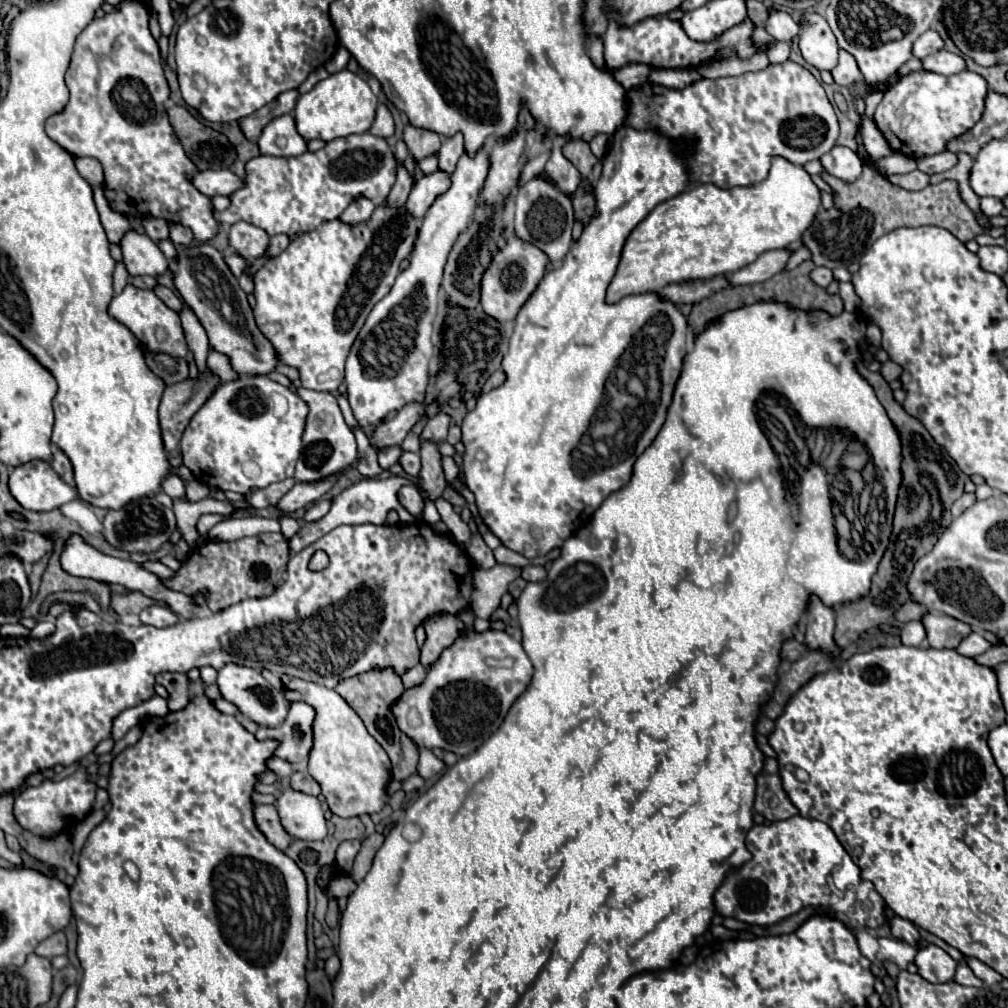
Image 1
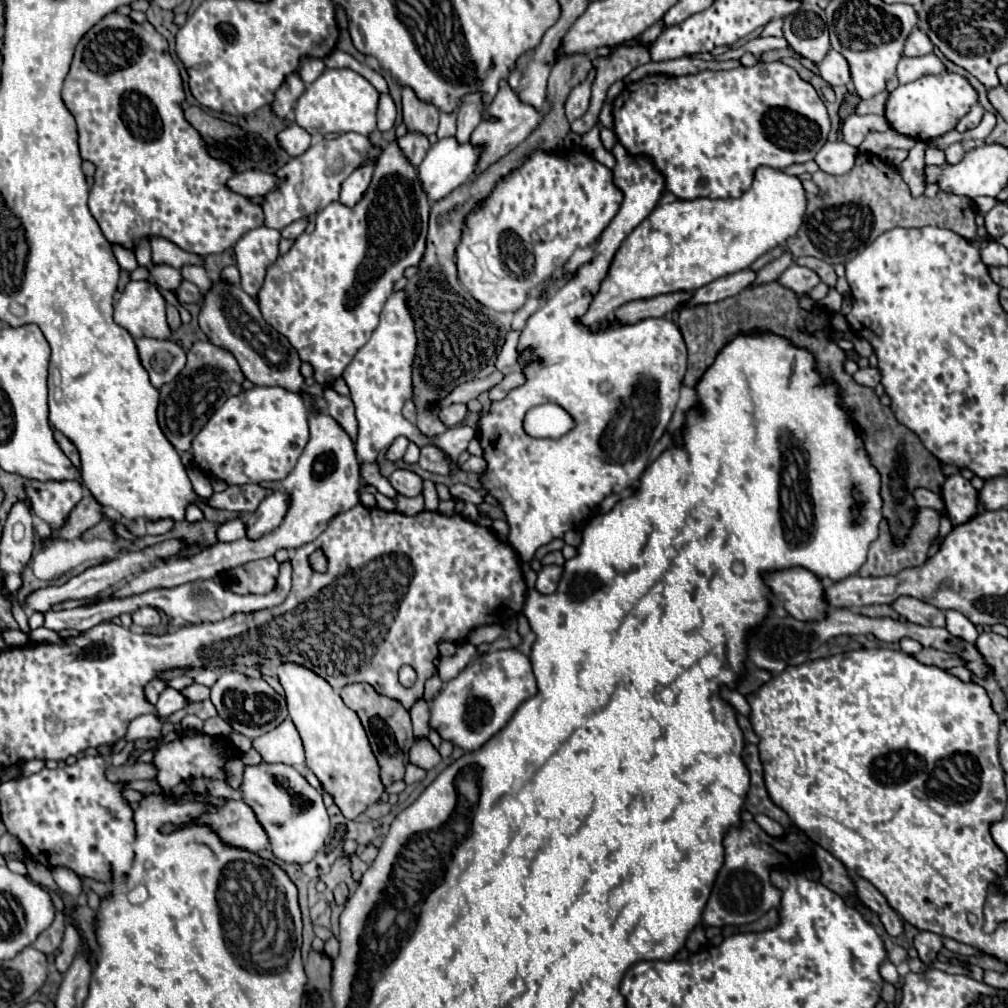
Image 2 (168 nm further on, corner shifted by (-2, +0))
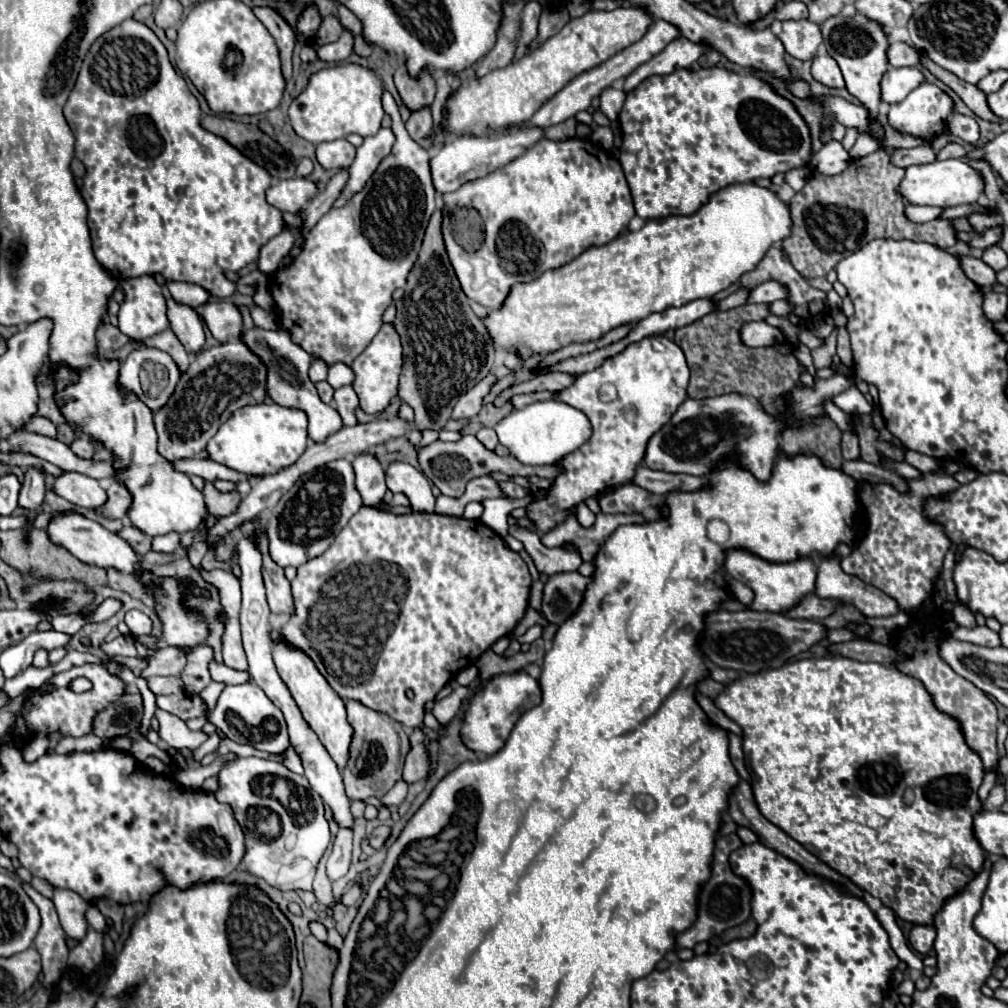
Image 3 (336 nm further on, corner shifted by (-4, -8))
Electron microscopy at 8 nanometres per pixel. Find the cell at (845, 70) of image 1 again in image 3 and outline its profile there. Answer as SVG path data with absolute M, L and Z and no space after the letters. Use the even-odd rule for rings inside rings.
M821 48L813 58L813 78L829 88L845 88L843 74L839 72L839 64Z

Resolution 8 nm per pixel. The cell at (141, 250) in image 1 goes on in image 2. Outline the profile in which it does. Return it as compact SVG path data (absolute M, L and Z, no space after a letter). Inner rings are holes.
M149 266L151 276L155 280L155 284L163 290L163 292L171 292L175 294L175 290L179 288L179 284L183 282L183 276L179 270L171 268L171 266Z

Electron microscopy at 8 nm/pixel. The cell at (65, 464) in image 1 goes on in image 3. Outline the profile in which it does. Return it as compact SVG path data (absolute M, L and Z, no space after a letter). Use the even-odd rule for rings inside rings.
M87 436L77 438L77 440L71 444L71 450L73 450L73 454L77 454L77 456L83 458L83 460L89 460L89 458L93 456L93 446L91 446L91 442L89 442Z

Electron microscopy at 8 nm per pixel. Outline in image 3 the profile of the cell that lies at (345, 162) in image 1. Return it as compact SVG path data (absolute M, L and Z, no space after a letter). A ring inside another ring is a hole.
M347 140L323 142L317 146L317 160L325 170L345 170L355 160L355 146Z

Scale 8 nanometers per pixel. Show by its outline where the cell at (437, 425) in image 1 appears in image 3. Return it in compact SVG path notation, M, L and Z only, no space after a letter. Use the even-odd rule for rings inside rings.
M489 374L475 388L471 388L467 394L463 394L459 398L459 402L455 404L451 418L453 420L469 420L469 418L473 418L481 410L481 400L489 392L489 388L491 388L493 382L495 382L495 378Z

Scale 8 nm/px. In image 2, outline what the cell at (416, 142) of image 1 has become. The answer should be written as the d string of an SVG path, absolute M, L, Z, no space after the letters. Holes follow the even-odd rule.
M403 86L401 88L403 96L403 120L409 130L419 130L425 134L437 132L439 126L439 108L435 108L429 102L423 102L417 98L417 94Z

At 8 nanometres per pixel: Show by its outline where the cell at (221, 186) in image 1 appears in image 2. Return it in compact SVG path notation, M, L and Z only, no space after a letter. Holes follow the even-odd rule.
M259 170L241 172L229 180L231 190L235 190L237 194L243 194L243 196L249 196L249 198L267 196L269 192L277 190L281 184L283 184L283 178L279 178L277 174L259 172Z

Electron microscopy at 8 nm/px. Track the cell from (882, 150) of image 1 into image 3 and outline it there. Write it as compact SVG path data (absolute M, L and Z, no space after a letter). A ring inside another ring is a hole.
M935 160L933 164L907 168L907 174L899 186L899 192L911 204L927 204L937 208L975 204L985 192L985 178L979 170L971 168L965 160L943 160L943 162Z

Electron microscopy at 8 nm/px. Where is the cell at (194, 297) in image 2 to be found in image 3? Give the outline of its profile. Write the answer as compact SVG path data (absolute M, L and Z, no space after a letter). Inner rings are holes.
M229 300L205 302L197 308L197 314L211 328L211 334L221 342L225 342L227 338L239 338L243 332L241 314L237 306L233 306L233 302Z

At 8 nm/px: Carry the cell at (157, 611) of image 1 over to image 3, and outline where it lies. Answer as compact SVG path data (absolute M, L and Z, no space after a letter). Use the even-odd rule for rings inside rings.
M129 610L125 614L125 624L129 626L129 630L131 630L133 636L147 636L153 630L151 618L147 614L139 612L139 610Z

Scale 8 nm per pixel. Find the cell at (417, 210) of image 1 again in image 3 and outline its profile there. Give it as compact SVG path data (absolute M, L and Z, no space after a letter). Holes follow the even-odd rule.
M517 128L513 132L493 132L493 134L483 134L483 136L473 136L473 134L459 134L453 136L453 140L445 142L437 152L431 156L431 176L433 176L433 186L437 194L447 194L459 190L463 184L477 180L479 176L487 176L499 168L505 168L511 160L521 156L527 148L531 148L535 142L543 138L541 128Z

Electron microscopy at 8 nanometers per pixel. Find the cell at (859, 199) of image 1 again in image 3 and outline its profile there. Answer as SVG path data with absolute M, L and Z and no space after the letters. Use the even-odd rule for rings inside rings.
M885 150L851 160L849 168L839 176L813 174L805 188L789 202L793 234L783 240L783 250L787 252L793 268L803 278L825 276L839 260L877 238L907 238L915 242L929 242L939 248L955 246L957 230L951 220L935 218L925 224L915 224L905 216L907 202L899 192L903 176L905 170L895 168Z

